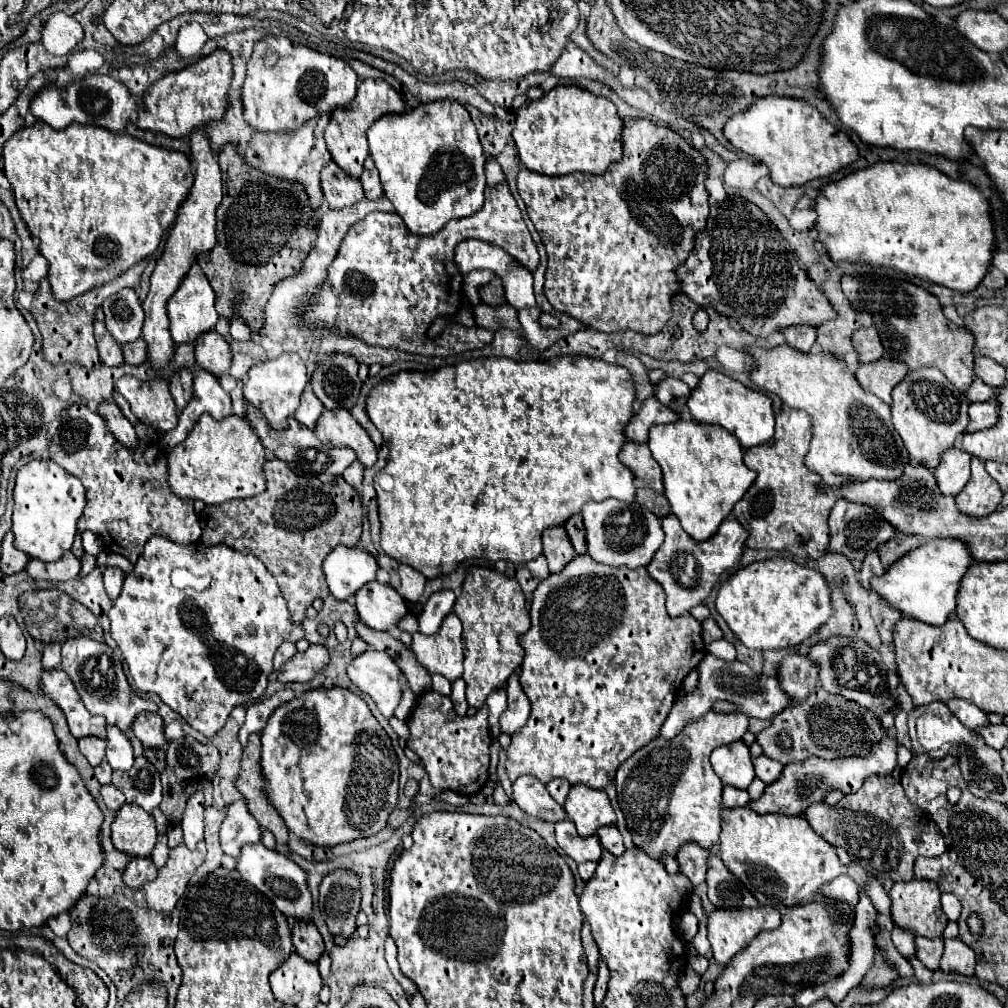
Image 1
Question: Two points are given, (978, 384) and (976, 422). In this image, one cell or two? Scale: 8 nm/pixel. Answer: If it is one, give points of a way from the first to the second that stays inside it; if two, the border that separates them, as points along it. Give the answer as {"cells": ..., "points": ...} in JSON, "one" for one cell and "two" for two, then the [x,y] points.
{"cells":"two","points":[[970,404],[975,402],[987,402],[987,400],[990,400],[995,396]]}

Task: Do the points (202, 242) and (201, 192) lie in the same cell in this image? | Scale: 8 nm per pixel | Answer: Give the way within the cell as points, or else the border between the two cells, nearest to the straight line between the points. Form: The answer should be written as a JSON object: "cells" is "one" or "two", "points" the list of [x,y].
{"cells":"one","points":[[211,222]]}

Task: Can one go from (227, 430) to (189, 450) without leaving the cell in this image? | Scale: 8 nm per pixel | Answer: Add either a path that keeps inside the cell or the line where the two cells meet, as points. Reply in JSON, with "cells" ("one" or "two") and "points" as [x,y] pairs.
{"cells":"one","points":[[208,456]]}

